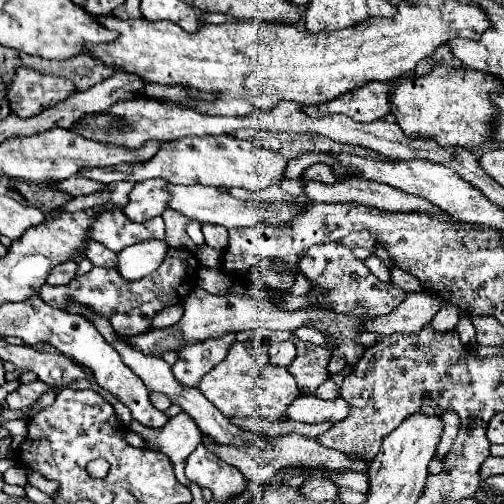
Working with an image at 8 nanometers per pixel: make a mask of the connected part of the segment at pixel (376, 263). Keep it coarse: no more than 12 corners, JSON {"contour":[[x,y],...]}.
{"contour":[[377,256],[365,260],[369,268],[381,282],[389,280],[389,270]]}

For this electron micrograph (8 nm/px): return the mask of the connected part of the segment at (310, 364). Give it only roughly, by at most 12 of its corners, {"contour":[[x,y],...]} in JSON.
{"contour":[[297,340],[297,356],[287,366],[301,394],[329,378],[331,352]]}

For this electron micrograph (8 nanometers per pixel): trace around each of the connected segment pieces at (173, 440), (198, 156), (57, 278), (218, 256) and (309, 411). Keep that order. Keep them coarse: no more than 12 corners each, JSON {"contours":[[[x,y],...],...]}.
{"contours":[[[179,412],[163,428],[133,420],[129,430],[147,450],[163,452],[183,486],[185,460],[201,444],[201,430]],[[187,136],[143,164],[81,168],[95,182],[281,182],[287,160],[235,136]],[[65,262],[51,270],[47,282],[67,284],[77,274],[77,262]],[[198,246],[195,256],[201,265],[219,269],[222,252]],[[299,396],[287,408],[291,420],[337,424],[351,406],[341,396]]]}

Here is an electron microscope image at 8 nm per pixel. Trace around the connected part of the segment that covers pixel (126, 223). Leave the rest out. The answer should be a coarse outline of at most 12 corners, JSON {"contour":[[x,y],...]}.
{"contour":[[109,210],[91,226],[91,240],[113,252],[163,240],[165,222],[155,216],[133,222]]}

